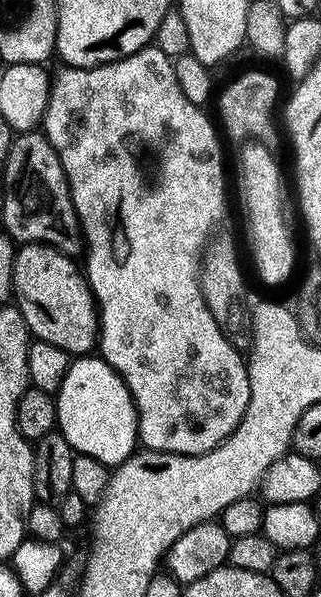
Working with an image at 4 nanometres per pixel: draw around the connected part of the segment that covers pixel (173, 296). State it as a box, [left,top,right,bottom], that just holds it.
[42,44,250,454]

